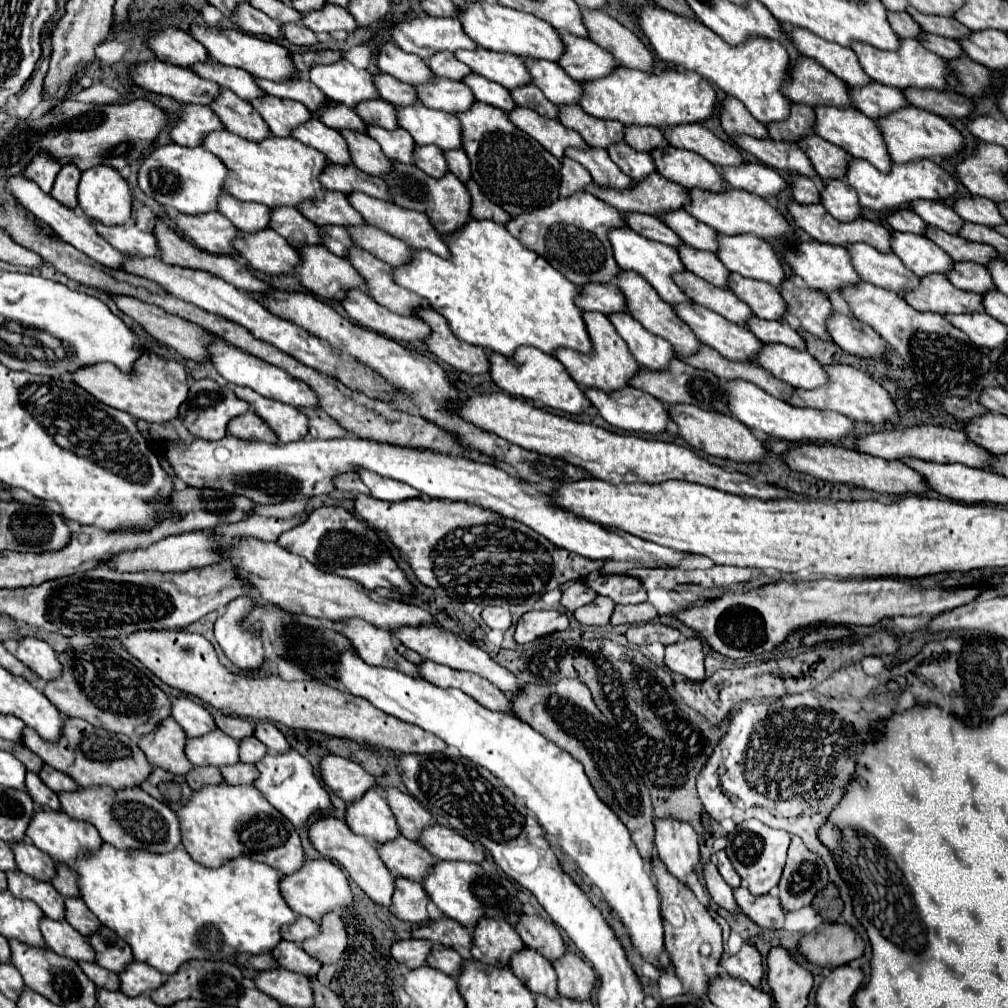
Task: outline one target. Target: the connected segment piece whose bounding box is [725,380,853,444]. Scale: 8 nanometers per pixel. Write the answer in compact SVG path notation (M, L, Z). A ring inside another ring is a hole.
M727 380L725 394L727 394L727 406L731 416L735 416L739 422L743 422L749 428L757 428L779 440L797 442L797 444L799 442L833 442L853 432L853 420L849 420L843 414L823 412L815 408L795 408L787 404L785 400L779 400L767 394L745 380Z

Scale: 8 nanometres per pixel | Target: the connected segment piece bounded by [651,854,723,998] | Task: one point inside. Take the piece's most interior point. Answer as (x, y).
(693, 939)

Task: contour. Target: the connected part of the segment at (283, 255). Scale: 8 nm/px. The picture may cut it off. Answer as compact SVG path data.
M271 228L253 234L241 234L237 240L233 240L233 248L253 270L265 274L293 272L295 264L299 262L299 252Z

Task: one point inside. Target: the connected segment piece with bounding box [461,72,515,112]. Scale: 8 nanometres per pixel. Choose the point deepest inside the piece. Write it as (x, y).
(486, 91)

